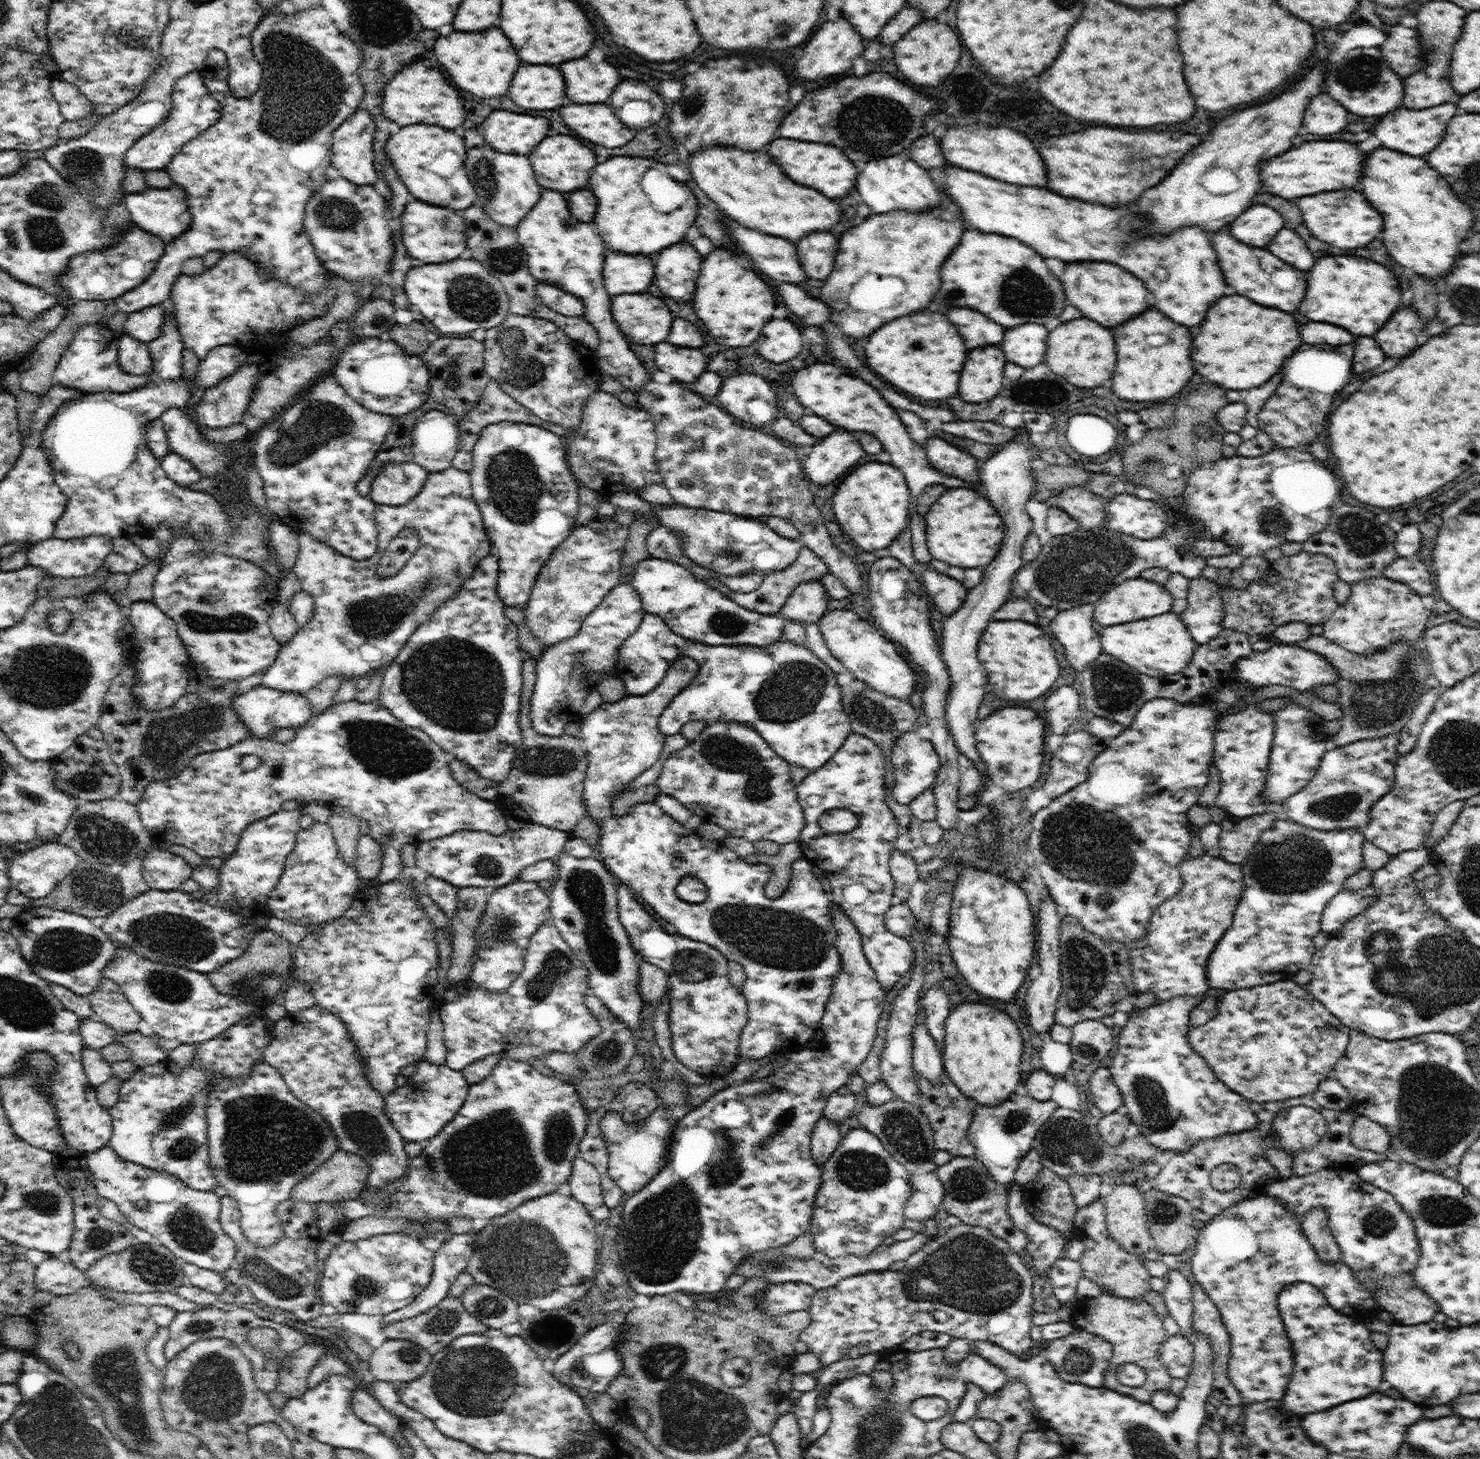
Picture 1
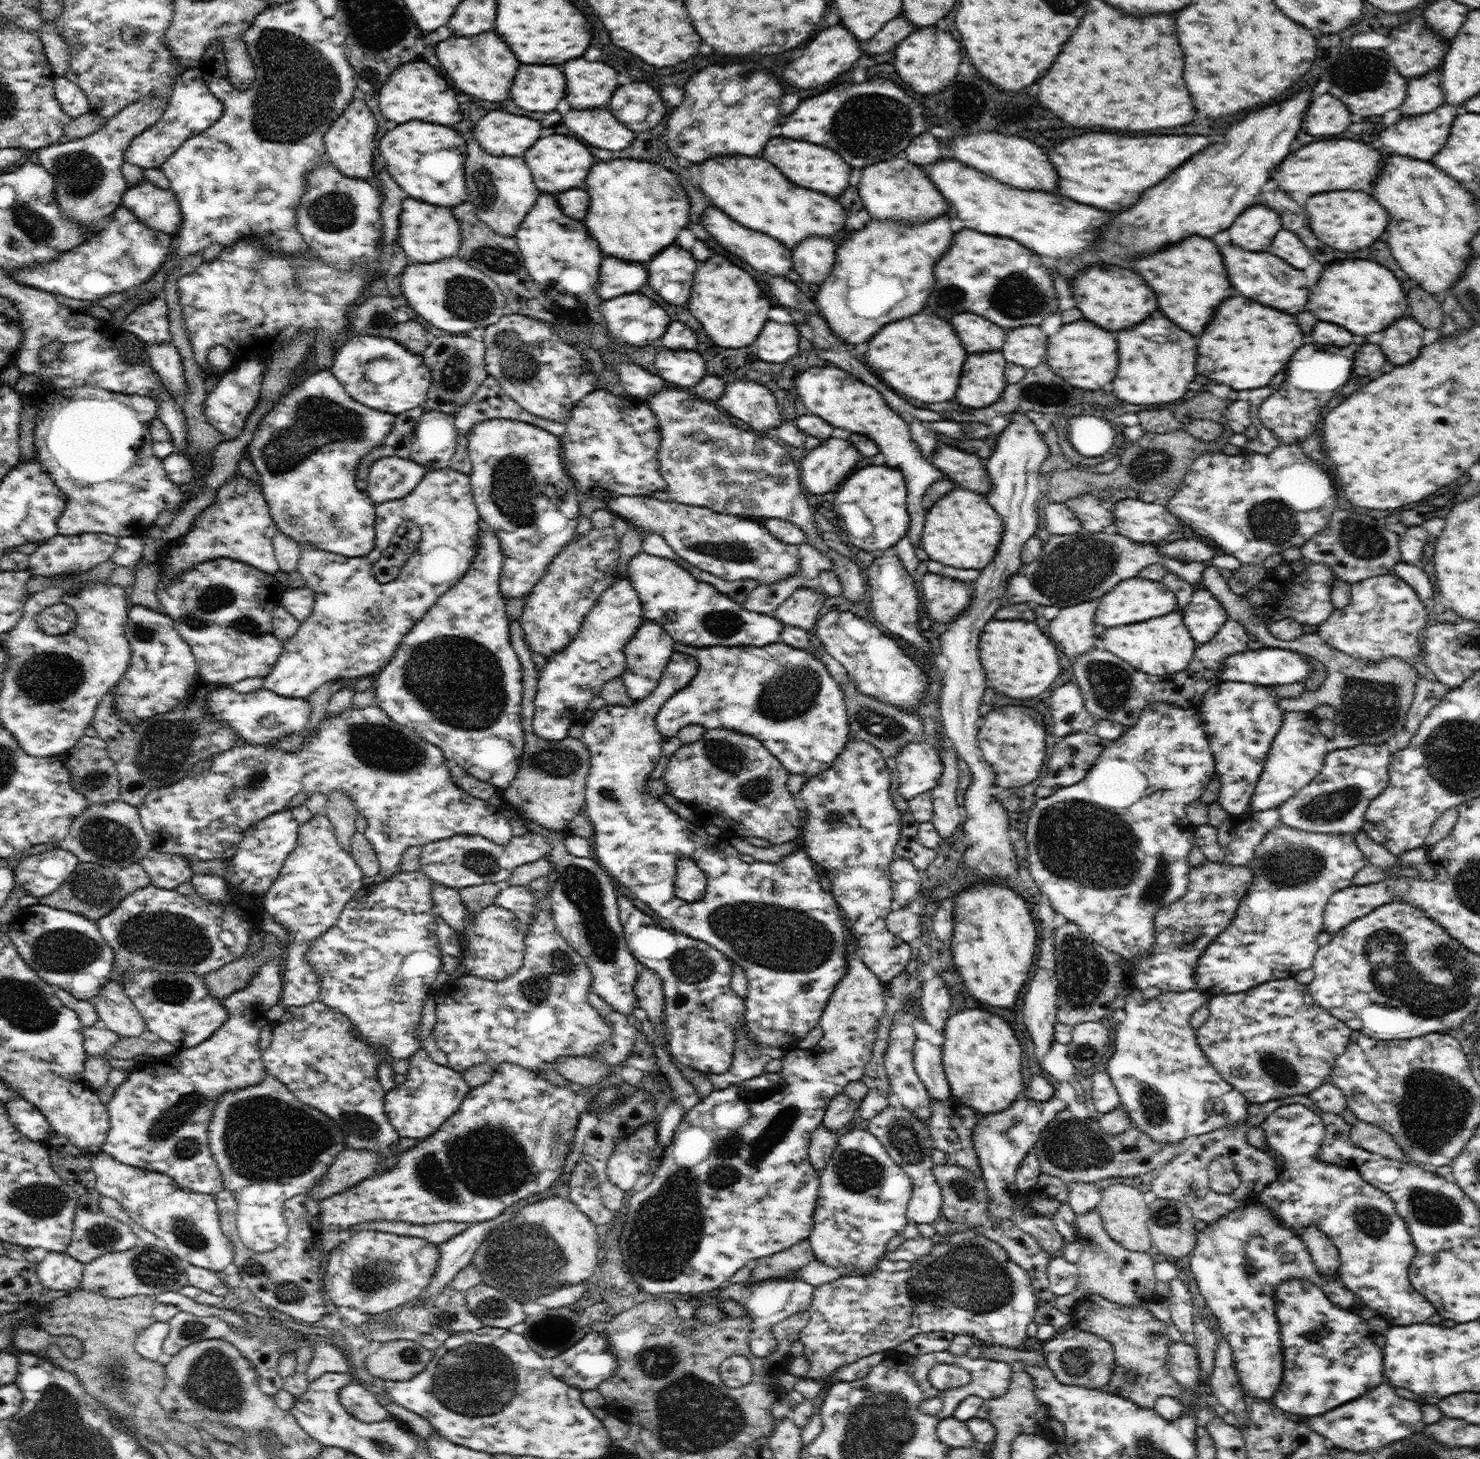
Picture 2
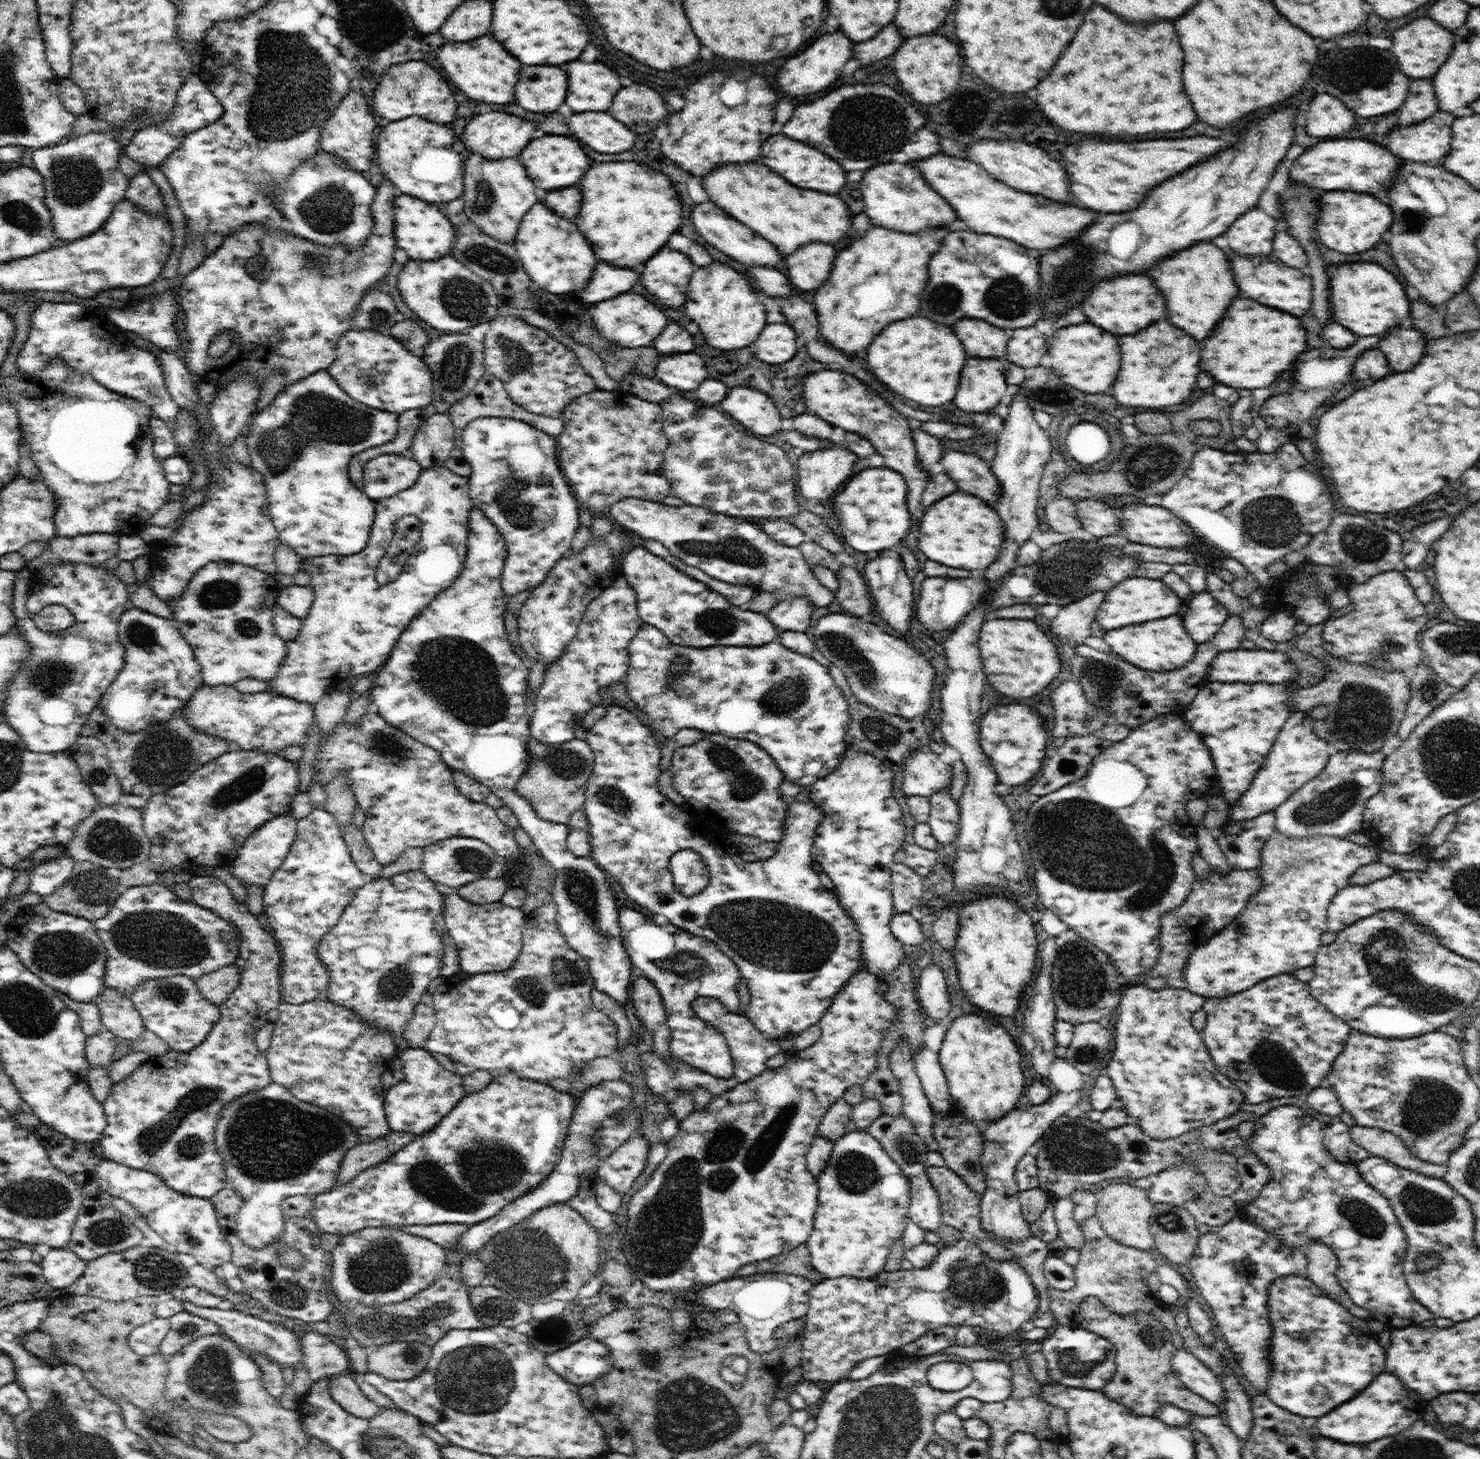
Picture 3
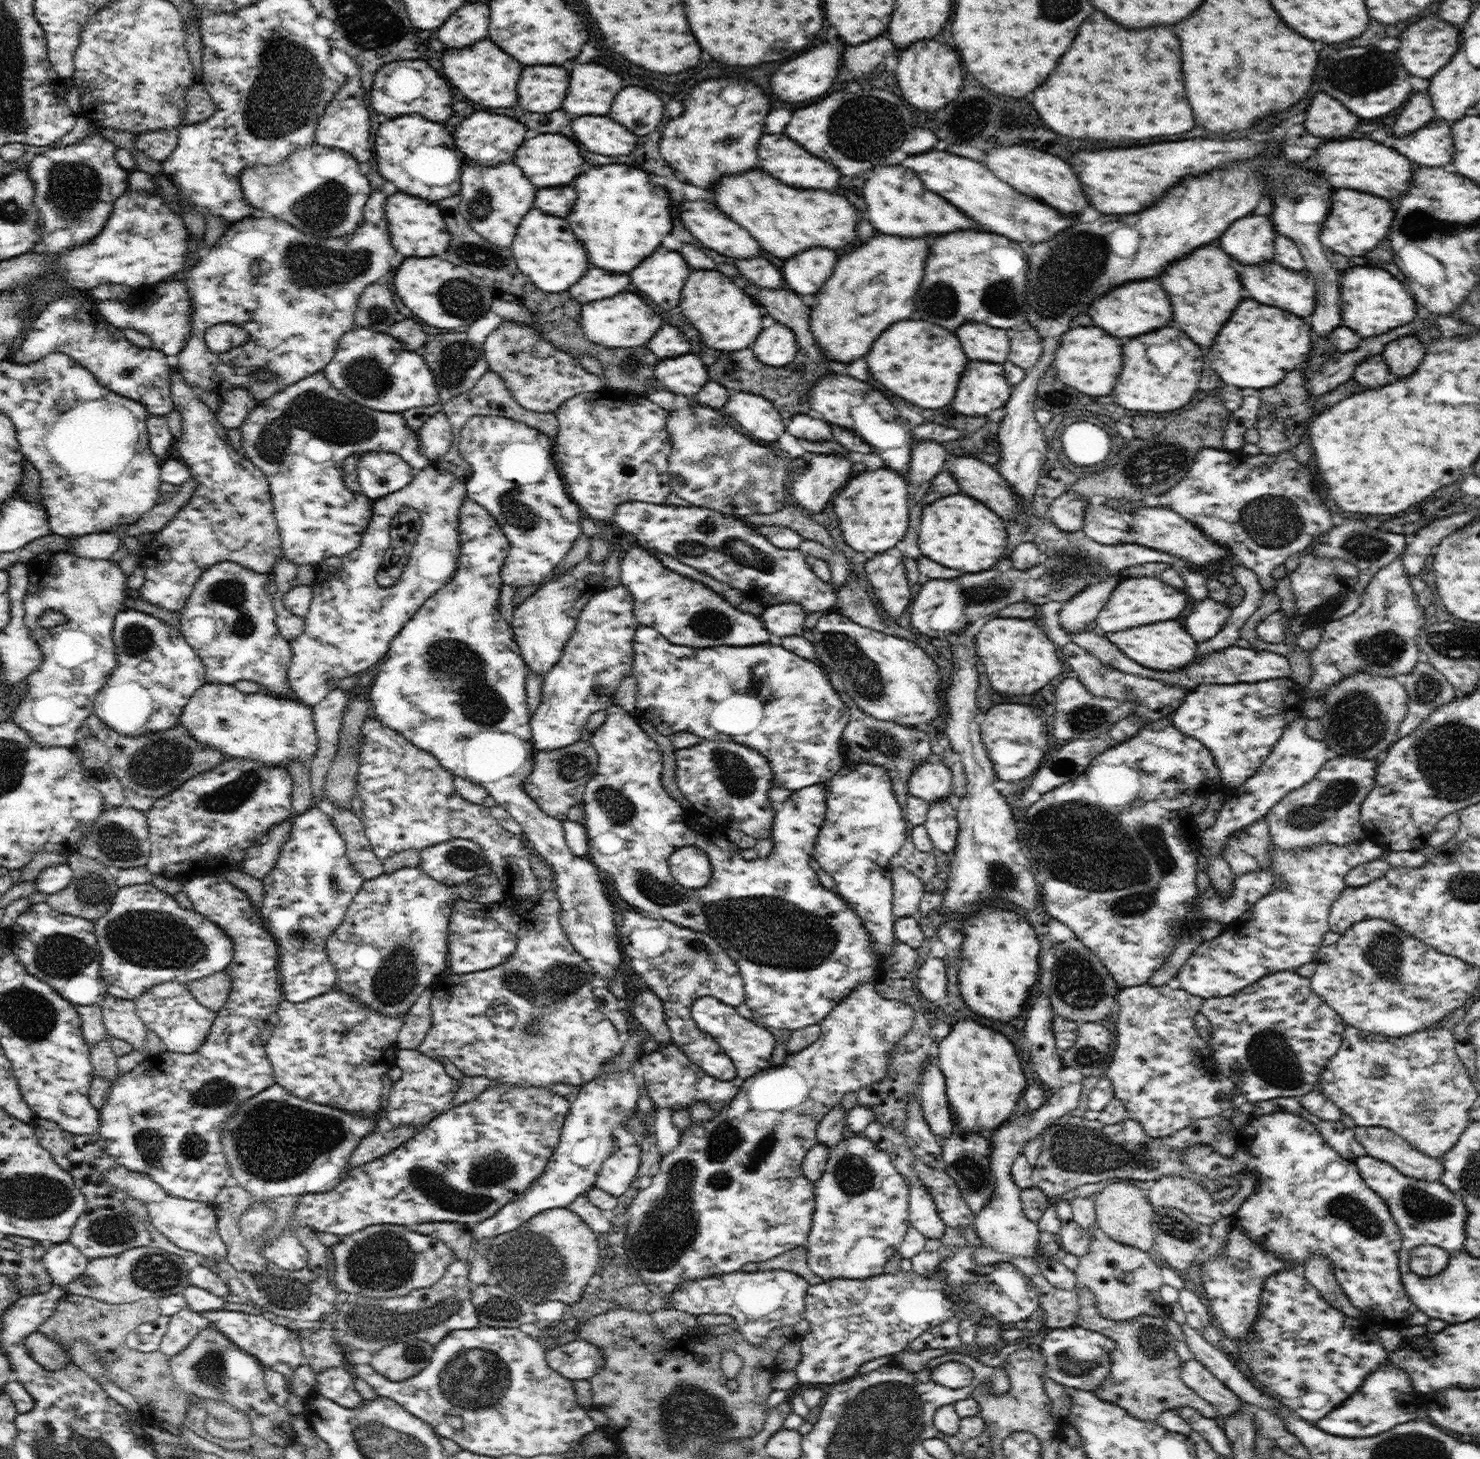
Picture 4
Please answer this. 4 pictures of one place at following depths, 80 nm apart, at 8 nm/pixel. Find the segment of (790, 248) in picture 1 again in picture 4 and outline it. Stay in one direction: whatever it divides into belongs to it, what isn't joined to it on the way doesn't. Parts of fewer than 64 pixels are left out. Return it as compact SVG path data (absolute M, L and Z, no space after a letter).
M710 201L682 202L680 206L680 218L684 222L684 226L708 248L732 256L732 258L758 258L762 256L762 248L760 244L750 236L748 230L740 228L736 222L732 222L730 218L726 218L726 214L722 214L716 204Z

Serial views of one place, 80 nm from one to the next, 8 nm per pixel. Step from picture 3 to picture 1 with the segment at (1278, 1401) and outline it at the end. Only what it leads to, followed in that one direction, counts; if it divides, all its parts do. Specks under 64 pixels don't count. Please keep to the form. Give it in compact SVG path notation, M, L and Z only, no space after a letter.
M1295 1282L1285 1286L1278 1295L1278 1308L1293 1348L1292 1381L1288 1382L1281 1405L1299 1415L1317 1413L1338 1406L1342 1402L1362 1398L1376 1391L1383 1381L1383 1351L1370 1339L1366 1323L1350 1318L1336 1310L1322 1291L1308 1282Z

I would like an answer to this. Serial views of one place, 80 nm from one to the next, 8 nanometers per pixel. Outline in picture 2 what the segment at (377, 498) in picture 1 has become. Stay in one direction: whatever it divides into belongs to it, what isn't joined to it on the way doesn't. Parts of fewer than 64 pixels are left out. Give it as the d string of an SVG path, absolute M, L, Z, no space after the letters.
M383 457L370 467L367 495L374 503L400 500L420 484L427 469L411 459Z

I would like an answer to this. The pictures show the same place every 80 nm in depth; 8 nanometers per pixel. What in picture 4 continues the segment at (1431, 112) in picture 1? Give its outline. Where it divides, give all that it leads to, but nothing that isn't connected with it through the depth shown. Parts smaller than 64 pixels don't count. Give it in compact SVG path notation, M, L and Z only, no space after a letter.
M1432 120L1424 128L1396 138L1394 148L1420 166L1444 166L1452 160L1452 134L1446 120Z

